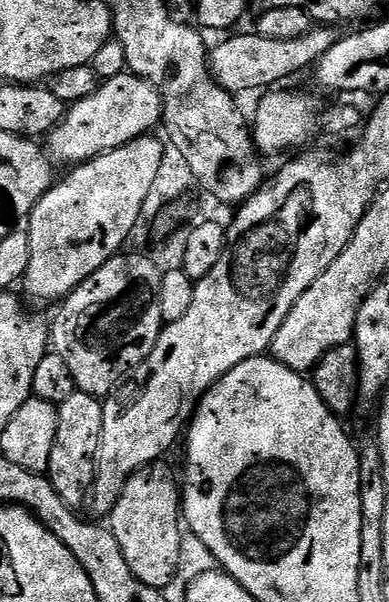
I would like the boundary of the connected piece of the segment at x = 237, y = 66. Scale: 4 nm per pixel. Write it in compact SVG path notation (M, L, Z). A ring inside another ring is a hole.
M311 28L306 34L288 40L268 40L256 32L226 36L218 47L213 47L209 55L212 77L224 89L235 96L241 96L245 90L265 91L267 88L277 87L285 78L298 74L315 65L318 59L323 58L336 41L336 34L330 28Z

